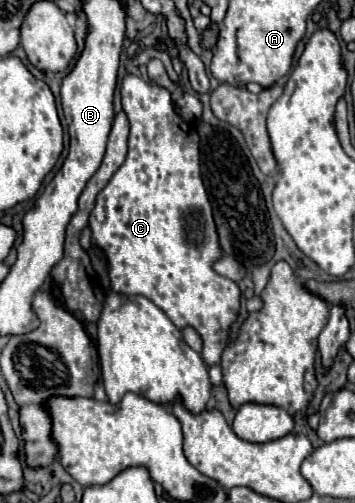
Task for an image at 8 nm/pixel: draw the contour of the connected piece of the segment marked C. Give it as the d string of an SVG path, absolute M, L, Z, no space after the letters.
M126 74L120 88L122 108L130 122L130 146L124 164L98 194L96 206L90 214L92 244L102 248L110 262L112 290L124 296L146 296L174 322L176 328L192 326L204 340L202 358L210 364L220 364L220 354L228 342L228 330L240 310L240 288L236 282L216 274L212 262L222 256L212 208L206 188L200 178L198 138L186 124L162 86L148 84L140 76Z

